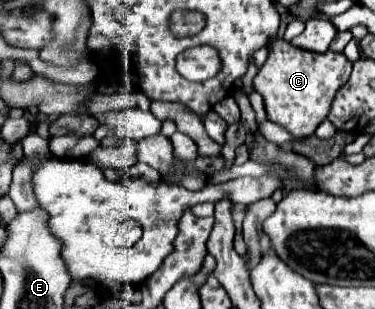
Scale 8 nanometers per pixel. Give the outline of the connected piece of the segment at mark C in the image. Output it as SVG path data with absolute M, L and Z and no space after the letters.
M271 37L267 47L269 57L253 79L255 91L261 93L265 101L267 117L269 121L285 127L295 137L309 137L315 133L319 123L327 119L337 89L341 89L341 85L345 85L349 79L351 63L343 53L313 53L299 49L279 37Z

